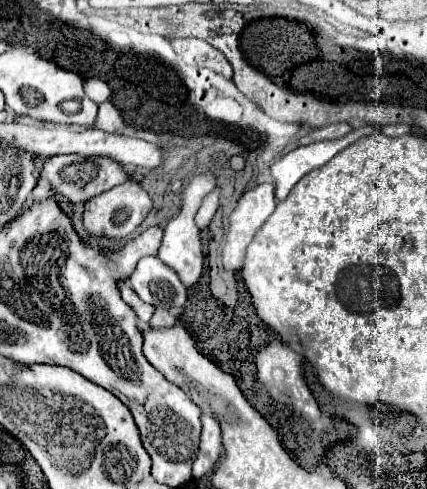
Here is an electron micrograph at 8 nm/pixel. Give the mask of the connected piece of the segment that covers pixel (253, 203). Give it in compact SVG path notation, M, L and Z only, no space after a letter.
M263 183L255 189L247 191L229 217L227 243L223 249L223 267L231 271L239 271L243 267L245 249L251 243L257 229L265 223L265 219L275 211L277 197L275 185Z

